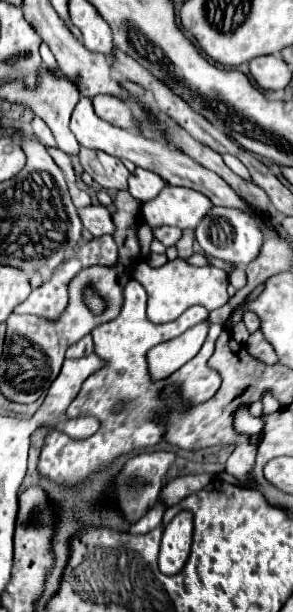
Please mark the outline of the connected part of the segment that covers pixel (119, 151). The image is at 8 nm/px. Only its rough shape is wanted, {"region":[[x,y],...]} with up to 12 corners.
{"region":[[81,97],[75,139],[129,159],[215,205],[251,209],[215,173],[163,141],[109,125]]}

